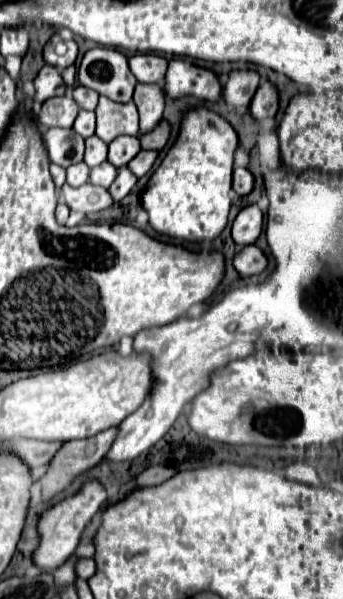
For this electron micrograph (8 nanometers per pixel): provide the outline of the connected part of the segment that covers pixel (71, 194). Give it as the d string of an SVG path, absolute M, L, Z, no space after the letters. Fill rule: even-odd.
M86 182L78 188L72 188L72 186L64 184L60 192L62 192L68 208L76 210L76 212L82 212L82 214L100 212L100 210L112 206L112 196L108 196L108 190L104 190L100 186L94 186L90 182Z

